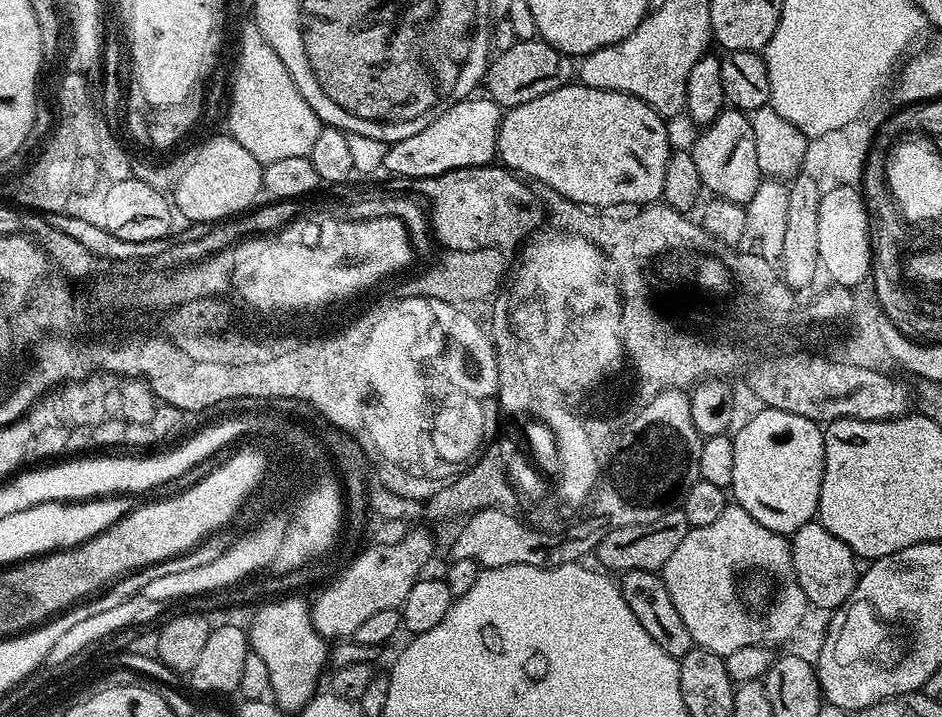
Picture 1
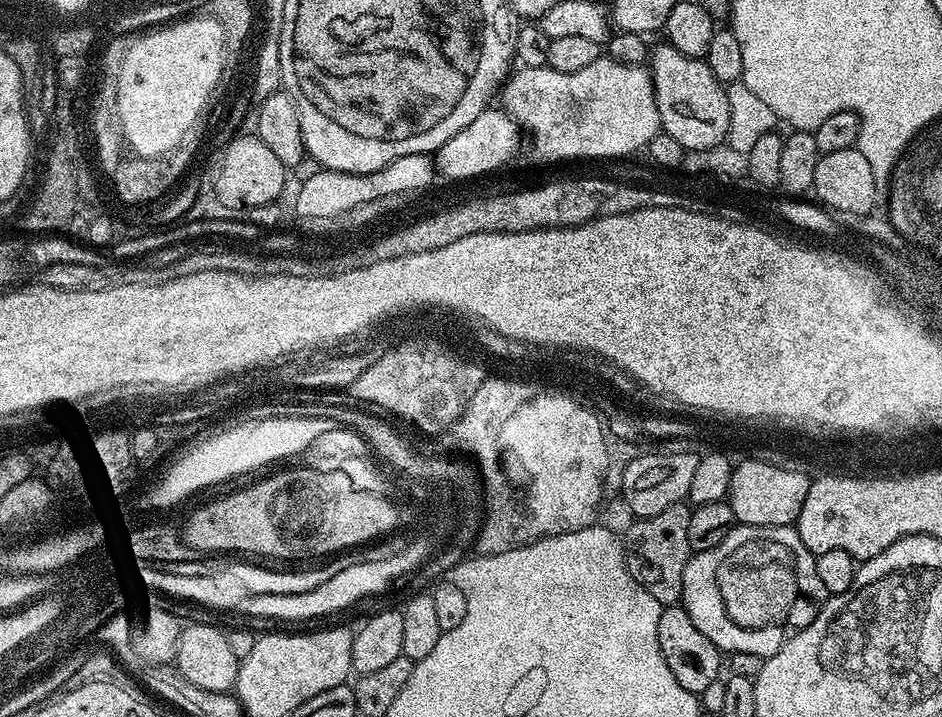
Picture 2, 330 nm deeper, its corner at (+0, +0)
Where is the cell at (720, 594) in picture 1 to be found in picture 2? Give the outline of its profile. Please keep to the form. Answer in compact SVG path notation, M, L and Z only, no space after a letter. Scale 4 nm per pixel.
M737 524L710 550L702 550L688 557L688 565L682 578L682 607L694 618L694 626L714 642L721 653L758 654L770 657L775 654L794 634L814 622L824 607L829 594L818 578L816 557L802 542L795 527L750 526Z

